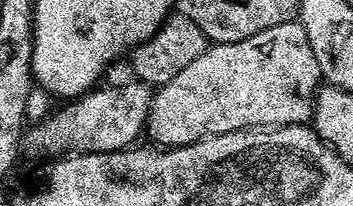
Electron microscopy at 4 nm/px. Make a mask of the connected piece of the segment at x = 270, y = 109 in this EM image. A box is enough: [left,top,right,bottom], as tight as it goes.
[145,20,322,148]

